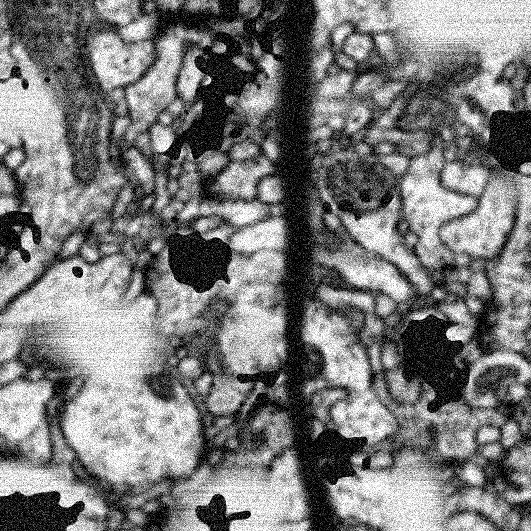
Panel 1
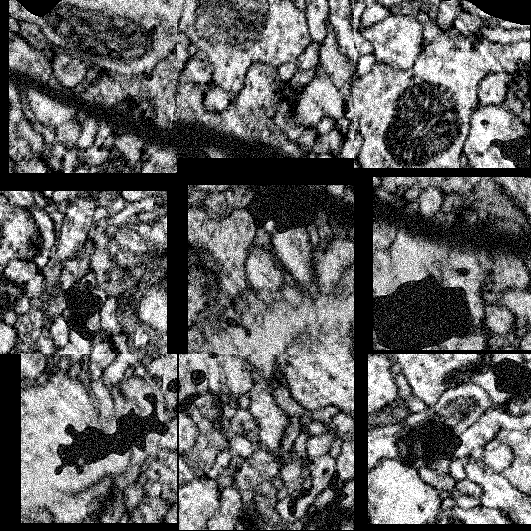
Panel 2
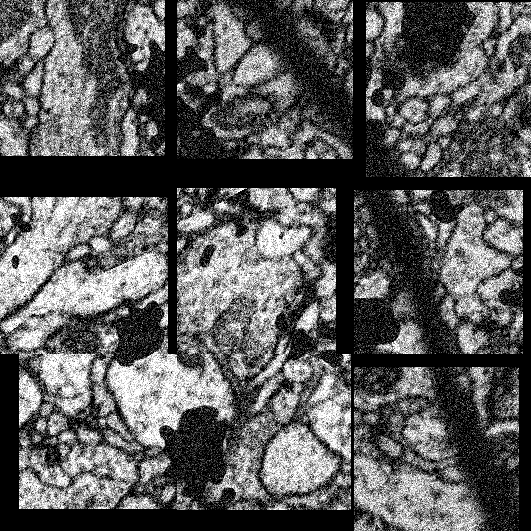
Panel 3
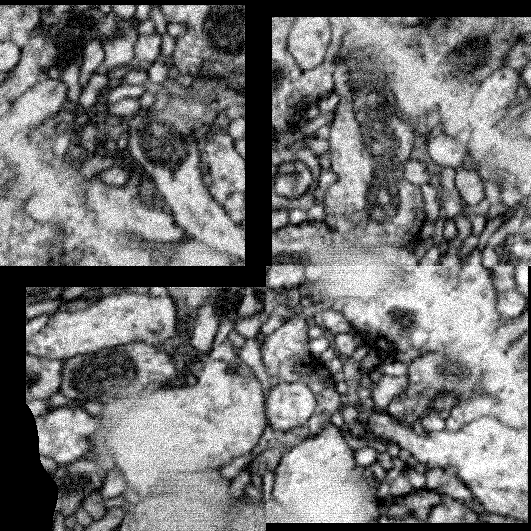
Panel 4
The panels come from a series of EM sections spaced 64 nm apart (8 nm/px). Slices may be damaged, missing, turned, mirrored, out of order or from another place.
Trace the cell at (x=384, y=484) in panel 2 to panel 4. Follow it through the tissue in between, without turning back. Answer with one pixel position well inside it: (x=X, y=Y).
(x=502, y=465)

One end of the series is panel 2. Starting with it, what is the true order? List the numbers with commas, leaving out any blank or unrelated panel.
2, 4, 1, 3

